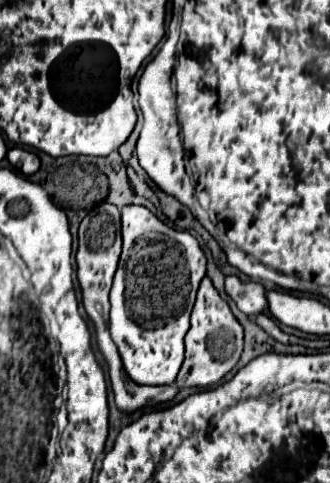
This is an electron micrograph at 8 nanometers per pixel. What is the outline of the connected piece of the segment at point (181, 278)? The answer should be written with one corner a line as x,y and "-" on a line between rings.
122,206
122,256
110,292
110,334
116,342
128,376
138,384
170,384
184,360
184,336
200,280
206,274
206,256
198,240
186,230
174,230
144,206

